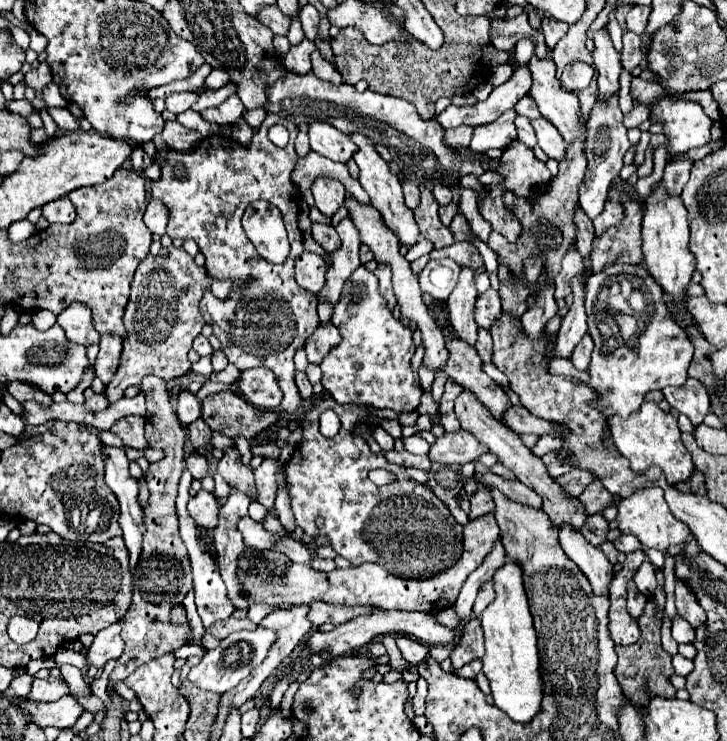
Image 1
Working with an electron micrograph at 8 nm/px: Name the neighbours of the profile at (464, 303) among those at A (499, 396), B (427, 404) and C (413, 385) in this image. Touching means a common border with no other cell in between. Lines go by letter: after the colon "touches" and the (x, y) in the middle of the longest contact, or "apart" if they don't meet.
A: touches (464, 341)
B: apart
C: apart

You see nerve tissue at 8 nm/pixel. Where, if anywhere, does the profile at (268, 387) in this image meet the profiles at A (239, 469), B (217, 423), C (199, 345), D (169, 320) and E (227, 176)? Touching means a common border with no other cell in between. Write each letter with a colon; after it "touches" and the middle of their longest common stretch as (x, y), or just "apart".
A: apart
B: touches (254, 405)
C: apart
D: apart
E: touches (274, 377)

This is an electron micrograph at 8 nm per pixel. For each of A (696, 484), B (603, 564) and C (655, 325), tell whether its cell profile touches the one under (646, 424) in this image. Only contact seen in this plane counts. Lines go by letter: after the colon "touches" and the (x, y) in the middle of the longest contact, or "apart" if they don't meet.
A: touches (685, 480)
B: apart
C: touches (624, 416)

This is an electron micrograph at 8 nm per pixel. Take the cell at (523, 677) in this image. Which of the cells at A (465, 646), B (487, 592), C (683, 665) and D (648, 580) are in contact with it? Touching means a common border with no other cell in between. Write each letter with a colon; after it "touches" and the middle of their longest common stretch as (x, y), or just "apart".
A: touches (483, 638)
B: touches (491, 601)
C: apart
D: apart

